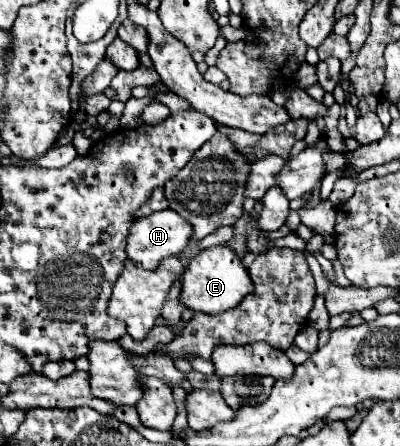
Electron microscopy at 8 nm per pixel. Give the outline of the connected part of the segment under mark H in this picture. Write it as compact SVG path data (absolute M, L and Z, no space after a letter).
M170 209L156 211L156 213L152 213L152 215L138 217L138 219L132 223L132 229L130 229L128 239L126 239L126 255L128 255L128 259L130 259L136 267L154 269L154 267L160 263L160 259L182 253L184 247L186 247L188 241L190 241L190 235L192 235L192 227L190 227L188 221L180 219L180 215L176 215L176 213L170 211Z

